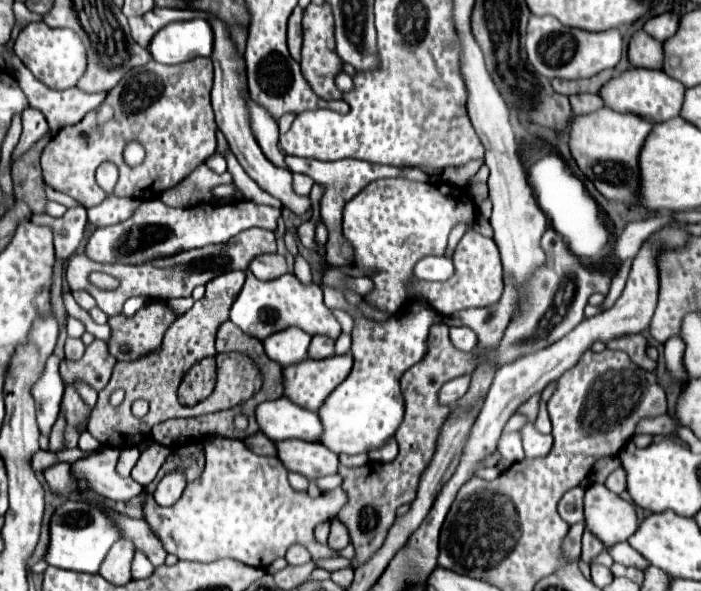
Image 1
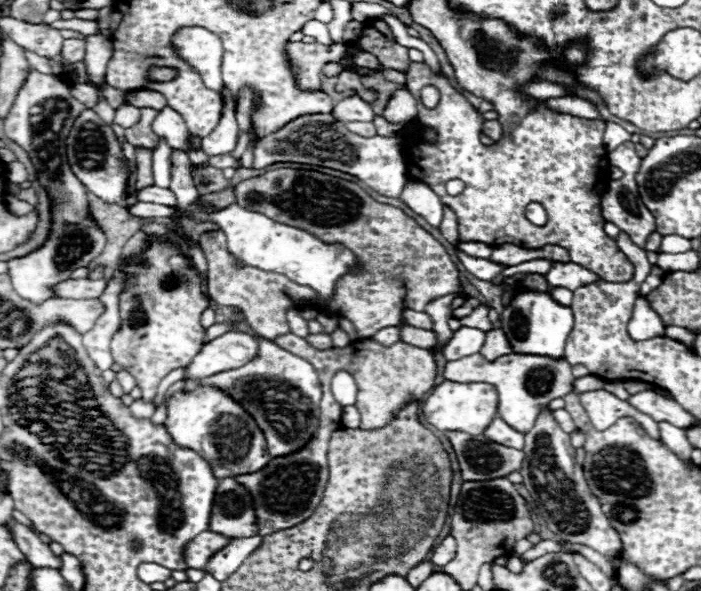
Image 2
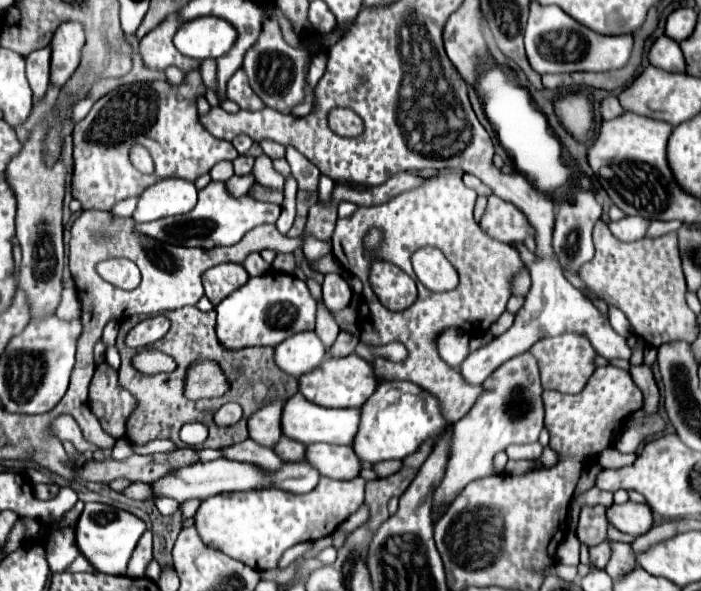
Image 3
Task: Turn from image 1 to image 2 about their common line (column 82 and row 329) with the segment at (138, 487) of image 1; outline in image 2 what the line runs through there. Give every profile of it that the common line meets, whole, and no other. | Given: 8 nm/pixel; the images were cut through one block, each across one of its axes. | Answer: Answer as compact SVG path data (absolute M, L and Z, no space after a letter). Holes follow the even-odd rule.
M462 326L460 330L454 332L450 344L442 350L442 354L446 360L460 360L464 356L480 352L480 348L484 346L484 340L486 340L486 334L482 330Z

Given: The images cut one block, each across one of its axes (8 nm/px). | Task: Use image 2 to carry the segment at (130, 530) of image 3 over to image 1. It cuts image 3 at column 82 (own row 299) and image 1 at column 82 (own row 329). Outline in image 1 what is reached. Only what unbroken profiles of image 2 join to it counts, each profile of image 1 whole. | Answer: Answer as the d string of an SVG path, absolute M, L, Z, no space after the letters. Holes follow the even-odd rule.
M66 502L58 508L50 522L50 546L46 552L46 562L56 568L98 574L108 550L114 542L122 538L120 526L98 506L88 502Z

